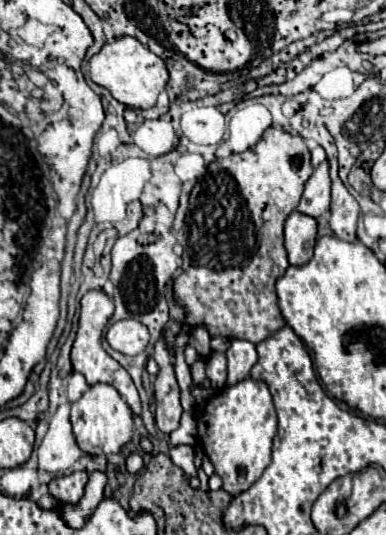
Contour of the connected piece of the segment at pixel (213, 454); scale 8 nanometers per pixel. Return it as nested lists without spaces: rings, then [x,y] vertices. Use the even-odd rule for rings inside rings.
[[[244,379],[224,393],[214,395],[198,417],[198,439],[222,479],[222,489],[230,495],[244,493],[268,467],[272,457],[272,439],[276,435],[276,409],[264,381]]]

